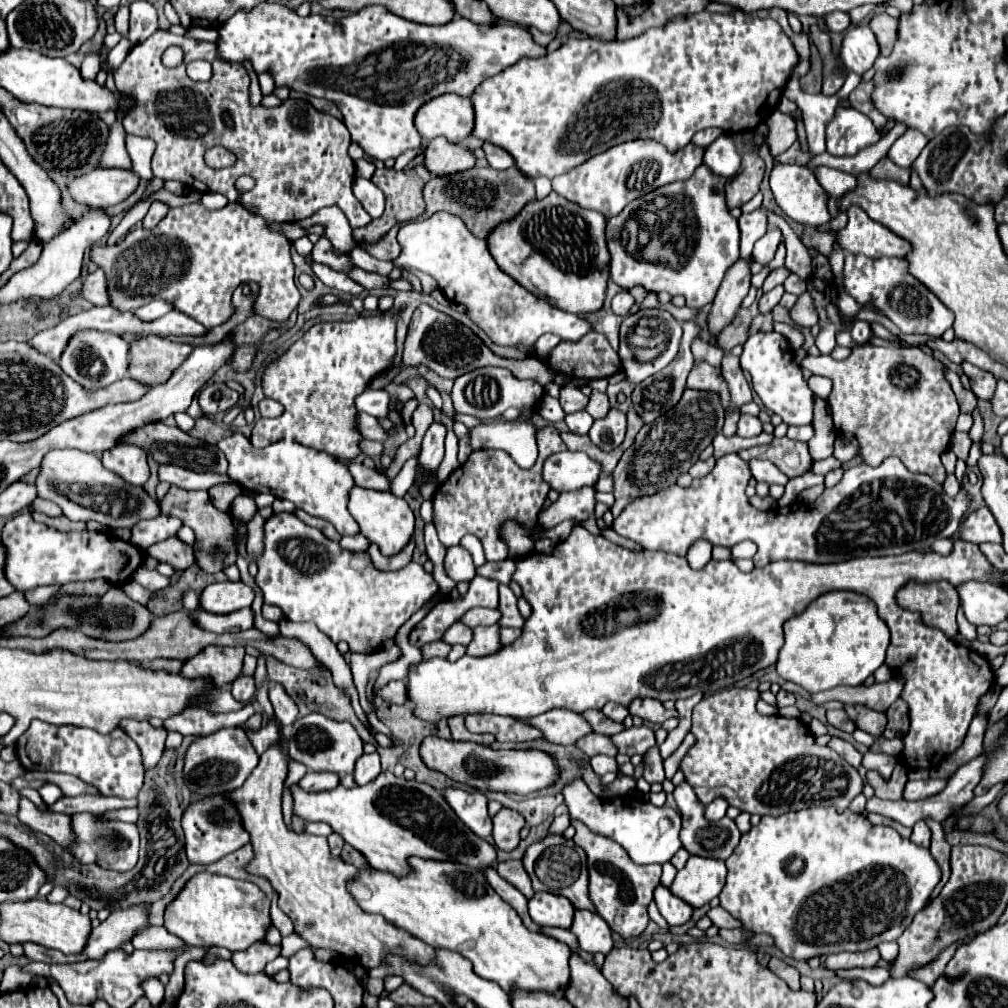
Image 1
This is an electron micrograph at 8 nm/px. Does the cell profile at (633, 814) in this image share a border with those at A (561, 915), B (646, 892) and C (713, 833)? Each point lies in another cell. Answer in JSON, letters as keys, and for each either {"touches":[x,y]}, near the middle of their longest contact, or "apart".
{"A":"apart","B":{"touches":[616,843]},"C":{"touches":[681,827]}}

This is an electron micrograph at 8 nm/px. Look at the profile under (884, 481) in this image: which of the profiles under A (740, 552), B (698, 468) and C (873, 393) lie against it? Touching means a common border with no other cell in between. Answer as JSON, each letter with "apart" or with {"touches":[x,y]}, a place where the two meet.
{"A":{"touches":[749,540]},"B":{"touches":[707,473]},"C":{"touches":[905,467]}}

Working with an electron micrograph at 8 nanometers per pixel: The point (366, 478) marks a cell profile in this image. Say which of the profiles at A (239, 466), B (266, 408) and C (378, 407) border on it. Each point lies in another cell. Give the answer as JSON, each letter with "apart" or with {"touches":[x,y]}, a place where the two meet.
{"A":{"touches":[350,473]},"B":"apart","C":"apart"}

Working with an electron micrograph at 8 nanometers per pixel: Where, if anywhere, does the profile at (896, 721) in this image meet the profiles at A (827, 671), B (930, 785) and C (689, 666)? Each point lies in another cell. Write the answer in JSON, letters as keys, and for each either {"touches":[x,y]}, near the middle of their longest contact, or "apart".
{"A":"apart","B":"apart","C":{"touches":[907,714]}}

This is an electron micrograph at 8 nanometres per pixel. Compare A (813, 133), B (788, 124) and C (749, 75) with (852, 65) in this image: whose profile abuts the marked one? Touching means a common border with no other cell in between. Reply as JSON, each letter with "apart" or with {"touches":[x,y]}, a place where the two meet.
{"A":{"touches":[854,73]},"B":"apart","C":"apart"}

